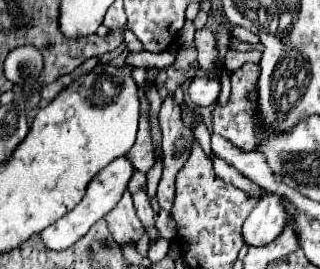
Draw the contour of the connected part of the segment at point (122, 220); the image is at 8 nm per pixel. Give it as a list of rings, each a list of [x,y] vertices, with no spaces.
[[[128,190],[126,194],[122,194],[118,206],[114,206],[114,210],[110,210],[110,214],[104,220],[108,222],[108,230],[112,238],[120,244],[130,240],[136,242],[144,234],[144,226],[136,216],[136,210],[132,206],[132,196]]]

